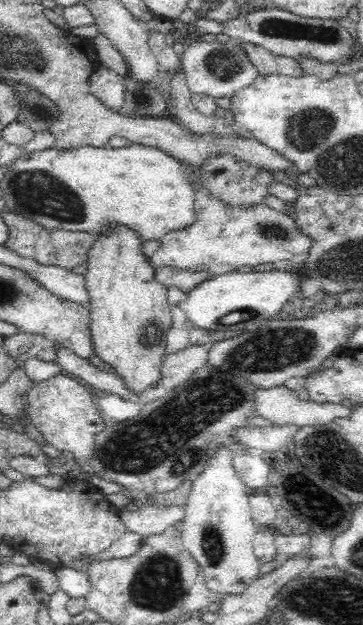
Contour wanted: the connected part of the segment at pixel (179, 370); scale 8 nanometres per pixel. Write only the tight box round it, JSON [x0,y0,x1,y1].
[160,343,212,392]

